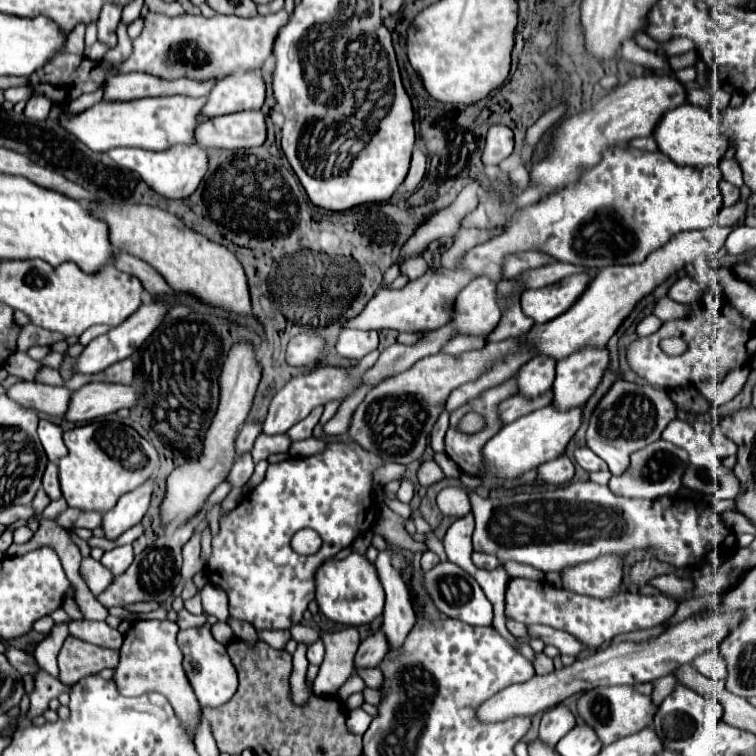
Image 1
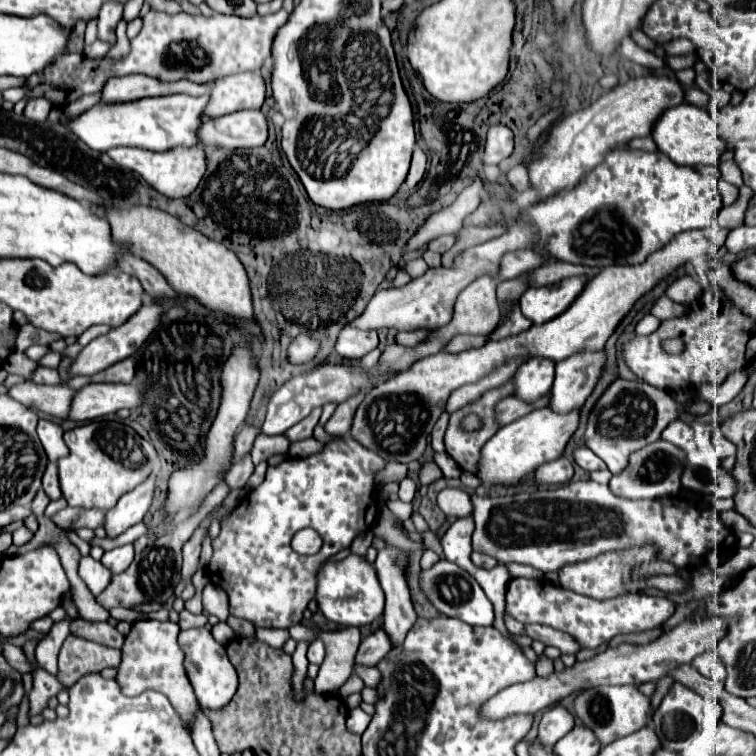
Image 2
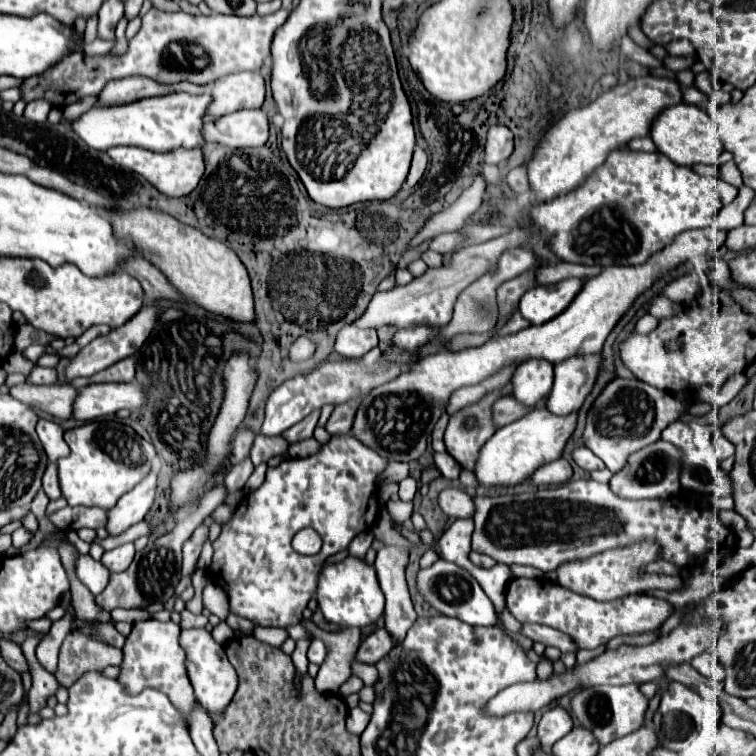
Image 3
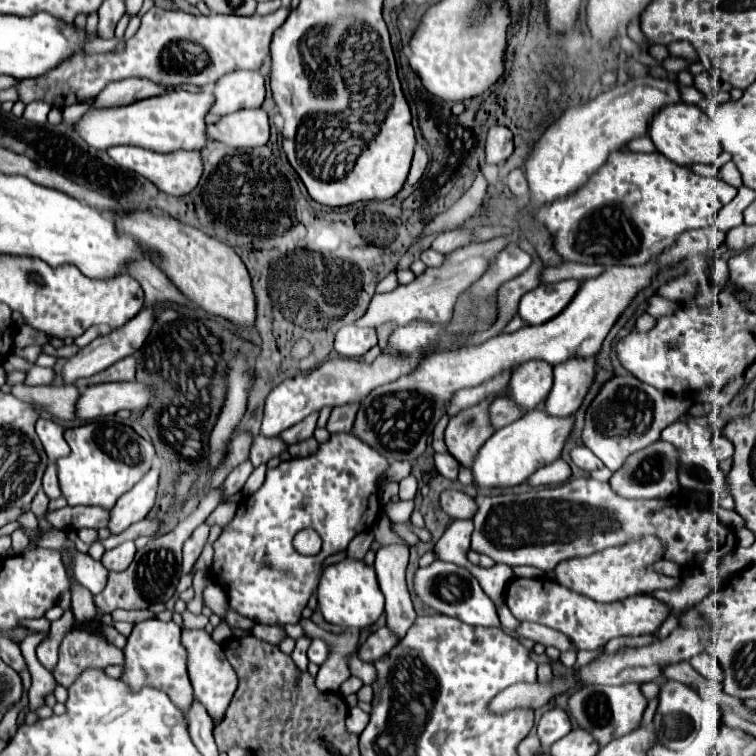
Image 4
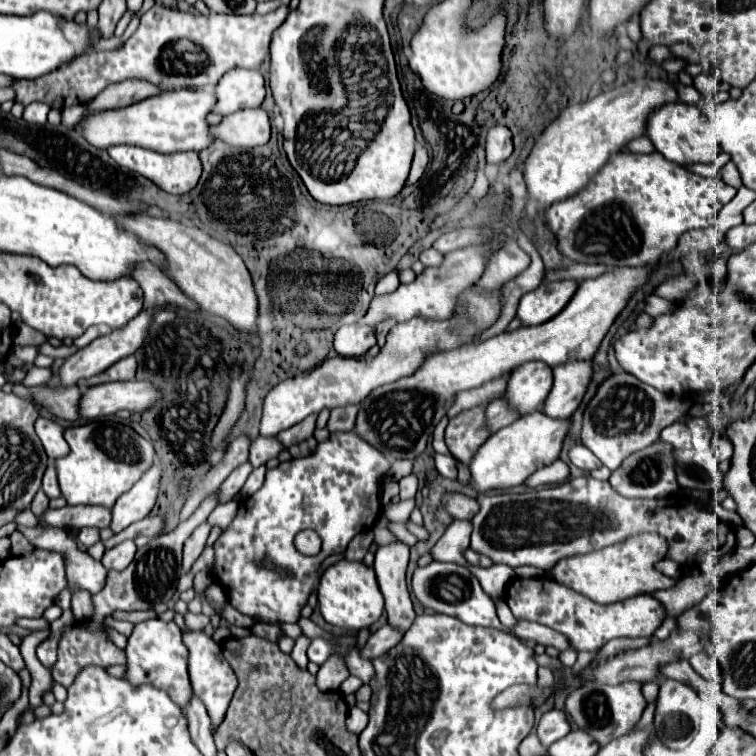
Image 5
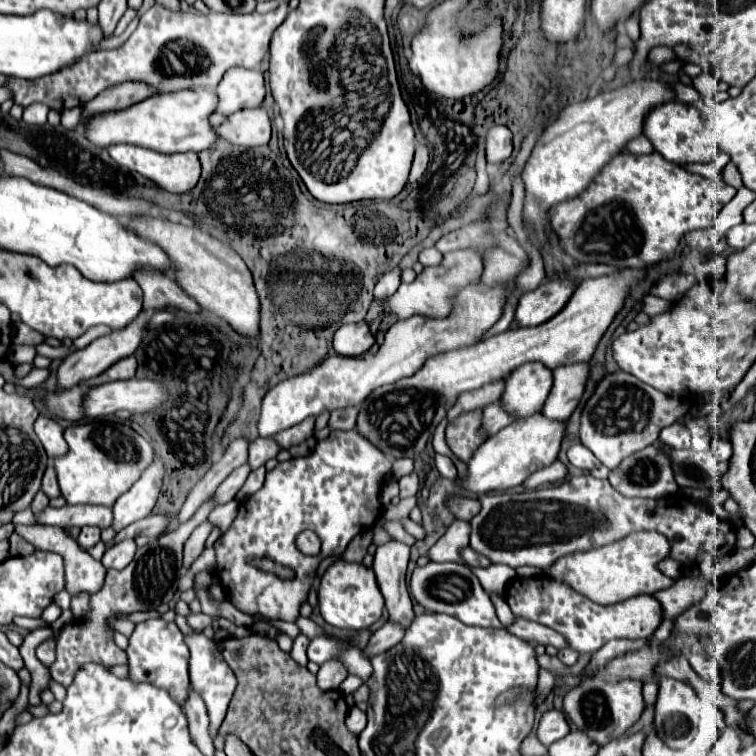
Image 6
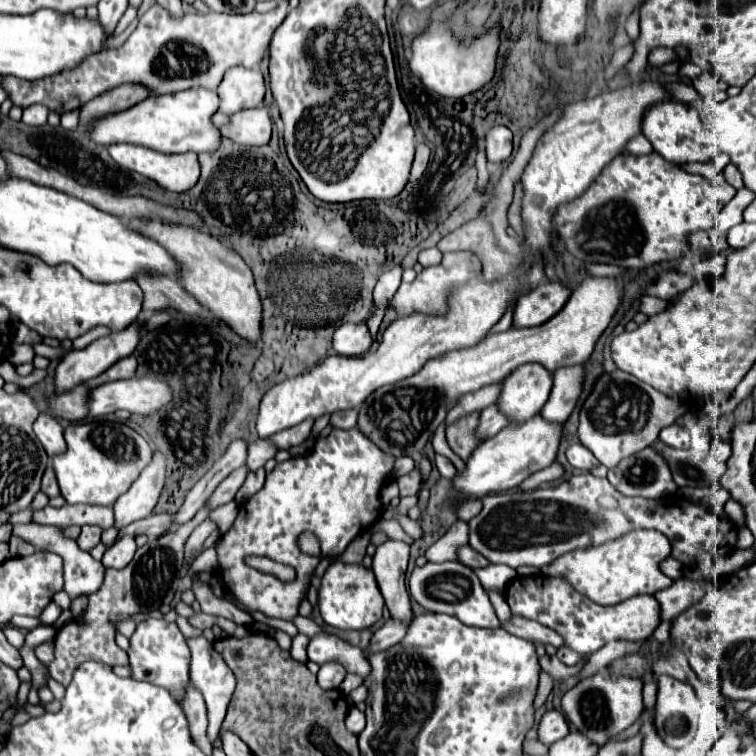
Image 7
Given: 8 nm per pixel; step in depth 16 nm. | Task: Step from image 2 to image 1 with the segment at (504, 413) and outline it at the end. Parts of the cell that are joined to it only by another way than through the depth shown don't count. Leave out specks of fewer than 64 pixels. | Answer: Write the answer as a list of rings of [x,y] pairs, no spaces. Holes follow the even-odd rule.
[[[550,390],[546,392],[546,396],[542,396],[540,400],[534,400],[532,404],[524,404],[524,400],[520,400],[520,396],[510,396],[508,400],[502,400],[498,404],[498,418],[500,418],[502,424],[510,424],[510,422],[518,420],[520,416],[526,416],[532,410],[548,406],[548,400],[552,400]]]

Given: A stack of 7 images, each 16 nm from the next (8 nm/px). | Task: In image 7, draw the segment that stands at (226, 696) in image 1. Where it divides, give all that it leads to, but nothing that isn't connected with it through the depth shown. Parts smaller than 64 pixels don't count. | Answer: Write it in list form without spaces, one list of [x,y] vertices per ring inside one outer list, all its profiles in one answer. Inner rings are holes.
[[[192,638],[188,640],[188,648],[192,652],[192,662],[190,662],[190,682],[202,692],[204,700],[206,700],[206,708],[208,708],[208,740],[214,744],[226,714],[226,706],[232,698],[234,686],[236,686],[236,678],[232,674],[232,670],[224,664],[224,660],[220,660],[220,654],[214,650],[214,646],[204,638]]]

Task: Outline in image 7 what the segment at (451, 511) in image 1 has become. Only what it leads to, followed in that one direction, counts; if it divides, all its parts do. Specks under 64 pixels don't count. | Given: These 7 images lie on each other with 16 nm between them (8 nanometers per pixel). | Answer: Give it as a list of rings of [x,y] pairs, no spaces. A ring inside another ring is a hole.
[[[466,500],[460,506],[456,506],[456,512],[458,512],[460,520],[470,520],[470,518],[478,516],[480,510],[482,510],[482,502],[480,500]]]

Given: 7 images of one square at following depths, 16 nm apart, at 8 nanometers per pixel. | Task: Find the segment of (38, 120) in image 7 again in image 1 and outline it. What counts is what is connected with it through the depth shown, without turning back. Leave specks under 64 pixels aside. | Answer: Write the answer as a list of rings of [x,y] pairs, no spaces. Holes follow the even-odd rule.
[[[34,96],[28,100],[24,108],[24,116],[30,120],[46,120],[50,108],[52,108],[52,102],[44,100],[44,96]]]

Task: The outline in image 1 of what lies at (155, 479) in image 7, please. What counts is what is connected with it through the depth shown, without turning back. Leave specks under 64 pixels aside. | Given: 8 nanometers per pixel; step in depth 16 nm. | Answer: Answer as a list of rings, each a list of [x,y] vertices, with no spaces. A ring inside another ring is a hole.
[[[154,476],[148,478],[144,484],[140,484],[136,490],[124,494],[118,500],[118,504],[104,514],[102,528],[106,532],[106,538],[110,540],[118,538],[122,532],[126,532],[144,518],[152,502],[152,490],[154,490]]]

